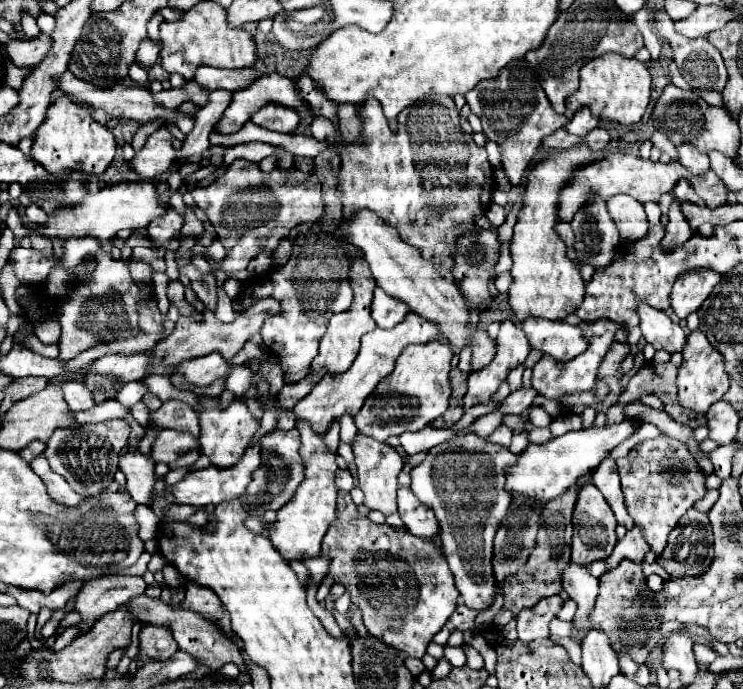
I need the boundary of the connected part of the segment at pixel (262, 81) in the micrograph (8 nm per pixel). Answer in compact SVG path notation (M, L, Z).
M271 73L261 75L259 81L253 81L247 89L239 89L233 93L233 101L223 117L217 121L215 131L221 135L237 133L243 123L247 123L249 117L267 103L279 103L301 113L311 113L307 103L299 97L297 89L291 85L291 79L279 73Z

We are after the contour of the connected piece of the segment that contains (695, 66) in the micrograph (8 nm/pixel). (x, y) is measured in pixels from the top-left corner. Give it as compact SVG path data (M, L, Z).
M655 5L653 11L655 11L655 17L653 17L655 19L655 27L657 27L659 35L665 41L669 41L669 45L673 49L673 61L677 63L677 67L679 67L681 75L685 77L685 81L691 87L701 89L701 91L723 91L725 89L725 83L727 83L727 69L723 65L721 53L707 39L703 39L703 37L699 37L699 39L687 39L687 37L679 35L675 31L675 27L673 27L671 17L667 17L663 13L663 7L661 5Z

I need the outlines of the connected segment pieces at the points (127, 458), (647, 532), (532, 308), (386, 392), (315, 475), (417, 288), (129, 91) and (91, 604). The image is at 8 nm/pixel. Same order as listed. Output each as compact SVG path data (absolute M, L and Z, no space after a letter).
M139 451L119 457L119 469L127 477L127 493L135 503L151 507L153 485L155 485L155 461L141 455Z
M667 435L643 441L633 447L625 459L617 461L617 471L621 477L627 511L635 519L635 525L643 531L643 537L655 553L655 559L659 559L667 547L671 529L675 529L685 511L705 495L705 477L697 469L697 463L687 451L687 445Z
M585 145L555 151L553 157L529 171L529 183L523 191L525 207L519 213L519 221L511 239L513 283L509 287L509 307L515 313L515 321L525 321L527 317L547 317L549 321L559 321L575 313L575 309L579 309L579 301L583 301L585 283L577 263L567 259L567 247L555 233L555 225L559 193L571 173L589 161L589 155L591 149Z
M441 341L405 347L397 359L395 371L377 385L373 395L367 399L367 403L355 417L355 425L359 427L359 431L377 441L387 441L387 437L401 435L405 431L419 431L437 417L441 417L447 411L451 397L451 383L449 383L451 357L453 357L451 347Z
M299 421L297 429L301 433L301 457L303 457L303 481L291 501L283 505L283 509L277 511L277 521L271 527L269 541L273 547L281 553L285 561L303 561L307 557L317 557L321 553L321 541L327 533L329 525L335 521L335 499L337 499L337 487L335 487L335 455L327 451L323 437L313 433L307 421Z
M367 209L357 213L353 221L341 223L339 231L341 231L341 235L347 237L347 241L351 241L353 245L357 245L363 251L363 257L371 267L373 279L377 281L379 287L385 289L385 293L405 301L413 313L419 313L427 321L439 325L443 337L453 347L457 347L457 349L463 349L465 345L473 347L471 373L485 369L489 365L489 361L495 357L495 351L497 351L493 345L493 339L487 335L487 331L469 329L469 323L471 323L469 303L463 301L463 295L459 293L459 289L455 287L453 281L439 277L435 267L421 257L419 249L407 245L391 225L387 225L379 215L375 215Z
M65 71L63 75L57 77L55 87L61 89L65 95L69 95L75 103L89 105L89 107L93 107L93 109L103 109L103 111L107 111L109 115L119 117L119 119L121 119L121 117L127 117L127 119L135 119L135 121L147 123L147 121L151 121L151 119L155 119L155 117L165 117L167 123L175 123L183 133L189 133L189 131L193 129L193 121L195 121L195 119L193 119L191 113L185 113L185 111L181 111L181 109L163 109L163 107L155 105L151 93L149 93L147 89L143 89L143 87L127 87L127 85L117 83L117 85L111 87L111 89L101 89L101 87L95 87L93 83L87 83L87 81L83 81L83 79L77 79L77 77L75 77L73 73L69 73L69 71Z
M105 575L85 581L73 605L73 611L81 615L81 621L77 623L79 635L87 633L87 629L91 629L105 613L115 611L131 597L145 593L145 589L147 583L143 577L135 575Z

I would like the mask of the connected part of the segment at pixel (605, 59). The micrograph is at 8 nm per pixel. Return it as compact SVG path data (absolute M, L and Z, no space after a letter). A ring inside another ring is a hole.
M605 53L581 67L581 83L579 89L567 99L567 109L579 111L583 107L591 109L591 113L599 119L615 121L621 125L631 125L641 121L651 93L651 75L643 63L637 59L627 59L617 53Z

